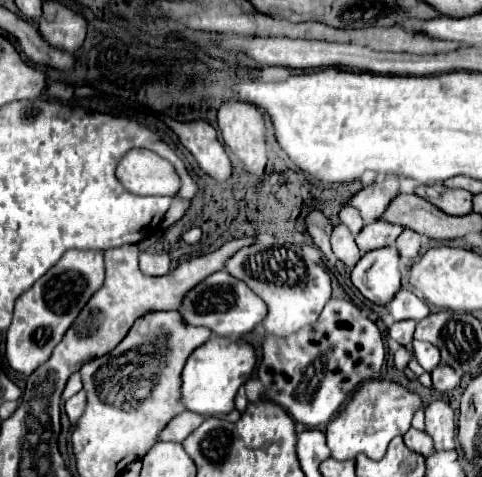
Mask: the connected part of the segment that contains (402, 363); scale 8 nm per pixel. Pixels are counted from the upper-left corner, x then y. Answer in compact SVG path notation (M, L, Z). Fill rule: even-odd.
M399 348L399 350L395 352L395 366L397 366L399 370L403 370L403 368L411 362L411 358L413 358L413 350L409 350L409 348Z

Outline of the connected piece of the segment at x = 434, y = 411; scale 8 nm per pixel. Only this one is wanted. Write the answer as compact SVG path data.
M437 400L425 408L425 432L433 438L435 450L453 450L455 430L455 414L447 402Z

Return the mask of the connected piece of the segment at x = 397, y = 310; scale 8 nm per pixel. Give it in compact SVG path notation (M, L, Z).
M401 288L395 298L389 302L389 310L391 310L391 316L395 320L423 320L425 316L429 316L429 306L425 300L417 298L413 292Z

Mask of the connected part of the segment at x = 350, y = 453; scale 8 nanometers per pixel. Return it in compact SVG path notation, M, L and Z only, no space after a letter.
M365 380L345 408L327 424L327 446L335 460L349 460L357 454L367 454L373 460L385 456L387 444L395 436L403 436L411 428L413 414L423 406L417 392L407 390L405 386L391 380Z

